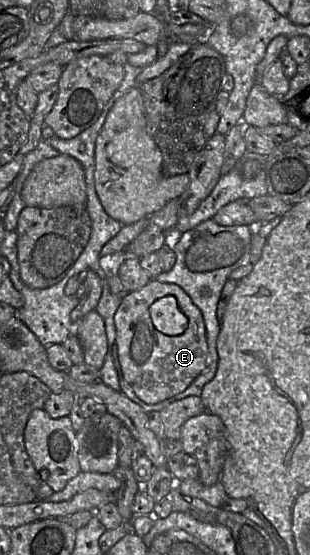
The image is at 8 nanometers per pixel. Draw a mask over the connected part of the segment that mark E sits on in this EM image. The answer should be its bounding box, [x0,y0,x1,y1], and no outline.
[114,279,208,404]

